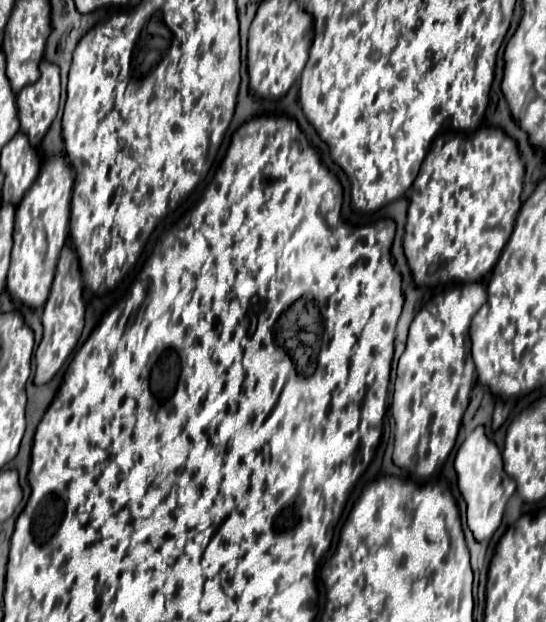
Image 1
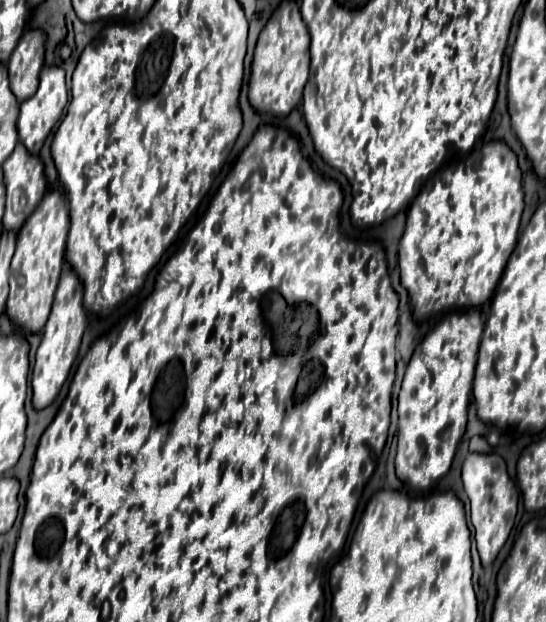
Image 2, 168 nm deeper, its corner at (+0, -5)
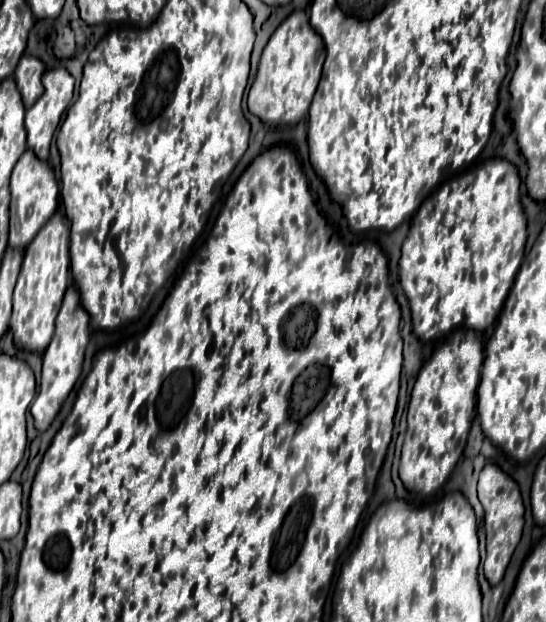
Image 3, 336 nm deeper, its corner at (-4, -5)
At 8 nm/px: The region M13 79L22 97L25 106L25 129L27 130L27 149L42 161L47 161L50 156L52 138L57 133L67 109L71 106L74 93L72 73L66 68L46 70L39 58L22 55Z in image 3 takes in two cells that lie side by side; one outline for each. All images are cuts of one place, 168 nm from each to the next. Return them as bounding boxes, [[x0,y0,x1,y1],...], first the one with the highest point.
[[13,55,45,109],[25,68,75,162]]

